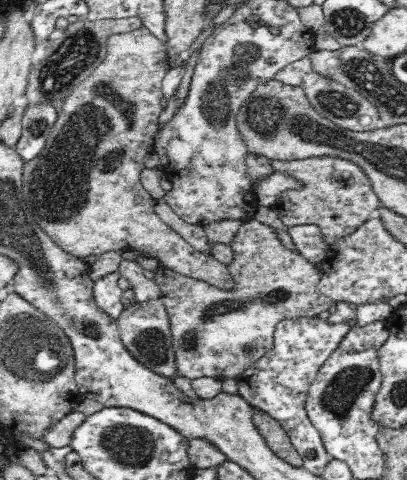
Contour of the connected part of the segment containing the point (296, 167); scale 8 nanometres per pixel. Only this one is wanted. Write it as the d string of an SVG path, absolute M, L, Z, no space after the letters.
M309 156L301 160L273 161L273 167L276 171L289 172L303 179L305 188L281 193L270 208L279 214L282 222L288 227L302 224L321 225L329 244L357 232L363 224L378 214L383 205L375 192L371 177L359 163L348 158Z

